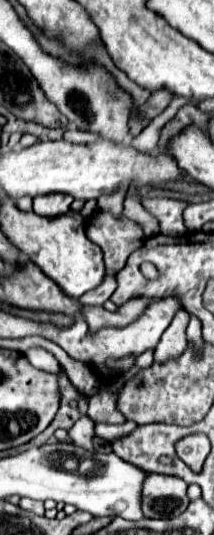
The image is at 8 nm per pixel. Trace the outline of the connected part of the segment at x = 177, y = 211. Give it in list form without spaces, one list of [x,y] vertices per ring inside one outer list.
[[[143,198],[143,208],[159,220],[159,230],[163,236],[181,236],[187,232],[183,222],[183,210],[187,202],[177,202],[169,198]]]

